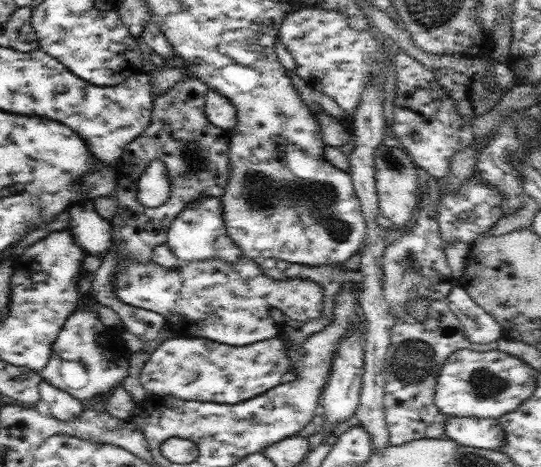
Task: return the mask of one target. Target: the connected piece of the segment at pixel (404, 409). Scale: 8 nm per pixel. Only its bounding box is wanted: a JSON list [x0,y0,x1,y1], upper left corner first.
[384,297,497,446]

